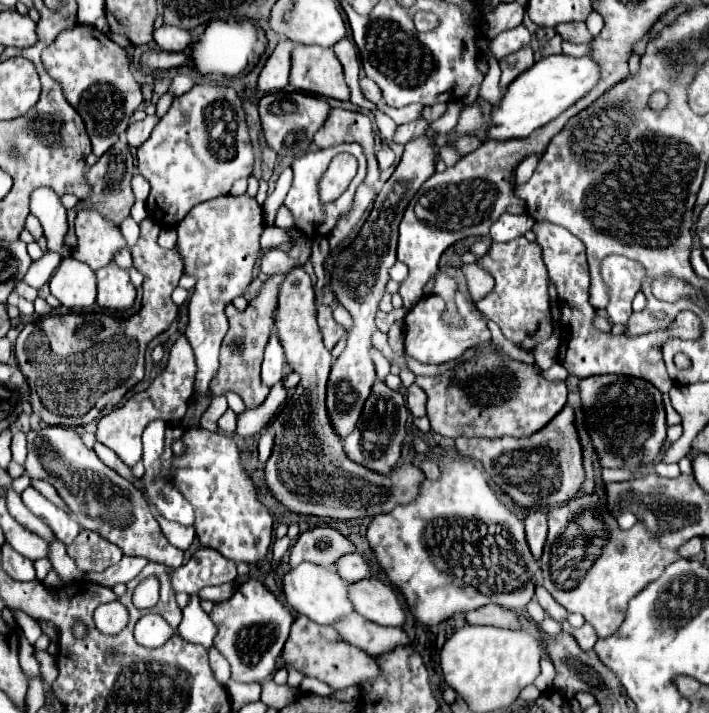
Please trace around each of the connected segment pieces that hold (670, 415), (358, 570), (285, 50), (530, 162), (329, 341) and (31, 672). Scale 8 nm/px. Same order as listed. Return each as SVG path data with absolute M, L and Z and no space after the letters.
M663 394L663 402L666 411L666 420L668 425L681 423L681 416L672 407L668 394Z
M358 552L342 556L342 560L338 560L338 564L334 564L334 570L346 582L356 582L356 580L362 580L362 578L370 576L368 574L368 564L366 564L364 556L358 554Z
M280 38L278 46L266 60L260 76L258 76L258 90L260 92L276 92L288 86L288 76L290 76L290 54L294 50L294 42Z
M528 156L524 162L520 162L520 166L516 168L516 180L514 180L514 184L518 186L518 184L524 184L526 180L530 180L532 172L536 170L536 164L538 164L538 158L534 158L534 156Z
M318 304L318 326L320 326L322 338L324 338L324 346L328 350L332 350L336 346L336 342L344 336L342 326L336 324L336 320L332 318L330 306L326 306L326 304Z
M26 638L20 640L20 664L22 664L22 670L26 670L28 678L40 676L40 666L34 658L34 648Z

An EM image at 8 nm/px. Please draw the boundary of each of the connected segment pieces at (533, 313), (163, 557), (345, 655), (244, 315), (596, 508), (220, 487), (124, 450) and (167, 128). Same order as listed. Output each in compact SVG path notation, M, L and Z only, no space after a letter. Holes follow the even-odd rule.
M524 236L498 244L492 242L490 250L478 258L480 268L488 270L496 280L492 294L482 298L476 306L478 310L494 320L502 334L522 350L534 350L536 344L552 334L552 318L548 304L548 272L542 262L542 248L536 242L528 242Z
M46 426L38 432L30 430L26 472L32 478L50 482L70 512L78 516L76 522L114 542L124 556L142 556L150 562L162 562L168 566L180 566L184 562L184 552L166 540L140 490L108 468L94 450L88 450L74 428Z
M298 616L292 626L296 628L290 630L290 638L286 640L284 650L282 650L282 660L284 664L298 668L298 672L302 672L304 676L318 678L334 690L348 688L348 686L360 686L364 680L378 676L376 662L370 660L370 656L362 652L360 648L344 642L334 628L314 624L314 620L306 616Z
M276 274L276 276L268 278L268 282L264 284L258 298L254 298L244 312L238 312L232 304L226 308L226 316L230 320L230 330L222 342L220 368L214 376L214 380L210 380L212 396L236 392L248 408L258 408L258 404L262 404L262 400L266 400L270 388L264 386L260 380L260 364L262 364L266 342L270 338L270 330L274 326L274 310L276 310L278 286L280 286L282 278L284 278L284 274Z
M598 494L580 496L566 504L548 508L548 526L550 526L548 540L544 546L544 554L540 558L544 588L568 612L580 612L584 620L596 628L600 638L614 634L624 620L628 600L636 596L648 582L656 580L664 570L664 566L680 558L676 550L660 548L656 536L650 534L640 522L634 524L630 530L620 530L616 518L606 508L606 500L600 498Z
M188 428L184 432L184 454L176 456L172 468L172 484L194 508L194 530L202 546L218 550L228 560L254 564L266 558L272 516L258 500L248 470L240 462L240 448L232 436L210 432L204 428Z
M180 336L174 342L174 346L170 348L170 356L168 356L166 368L148 386L148 390L130 396L120 408L112 410L110 414L106 414L106 416L102 416L98 420L96 440L102 442L104 446L108 446L110 450L114 450L122 458L124 464L134 466L142 458L140 436L142 436L142 432L144 432L144 428L146 428L146 424L150 420L164 418L166 422L174 422L174 420L182 420L184 418L184 414L188 410L188 402L192 398L192 394L186 394L186 392L194 392L194 376L196 376L196 372L198 372L198 368L196 368L194 352L192 352L186 336Z
M196 84L190 92L174 98L168 114L156 124L150 138L138 148L136 160L138 160L140 176L144 176L150 182L150 196L146 200L150 216L158 224L176 226L196 204L210 200L210 198L226 196L236 180L250 176L252 164L254 164L254 154L252 154L252 144L250 144L250 136L248 136L242 100L234 92L234 88L216 86L216 84ZM224 114L228 114L226 132L222 134L224 138L218 138L220 142L214 142L210 128L216 122L220 122L224 118Z

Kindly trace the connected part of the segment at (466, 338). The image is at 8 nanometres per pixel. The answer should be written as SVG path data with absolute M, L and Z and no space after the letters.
M462 292L456 294L456 308L458 308L460 318L464 320L464 328L448 328L448 324L442 320L446 304L436 294L424 296L414 308L410 308L410 312L404 318L404 336L406 336L404 352L406 352L406 356L410 356L422 364L442 364L448 360L456 360L468 348L490 342L490 330L488 330L486 322L470 310Z

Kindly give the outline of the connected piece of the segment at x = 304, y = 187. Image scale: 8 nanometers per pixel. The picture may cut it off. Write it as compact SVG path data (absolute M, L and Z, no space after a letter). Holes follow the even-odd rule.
M340 144L340 146L334 146L334 148L326 148L326 150L312 150L312 152L306 152L302 154L300 158L294 160L292 164L292 170L294 170L294 182L292 182L292 188L284 200L284 204L288 206L288 210L292 212L294 216L294 224L296 228L308 238L314 239L315 237L327 237L332 228L338 224L340 218L344 218L352 206L354 206L354 194L356 194L356 188L364 182L364 176L366 176L366 158L362 154L362 148L358 144ZM340 152L348 152L352 154L356 160L358 160L358 174L354 176L354 180L350 182L348 190L334 202L322 202L320 200L320 194L318 194L318 180L322 178L322 174L326 172L330 160L340 154Z

